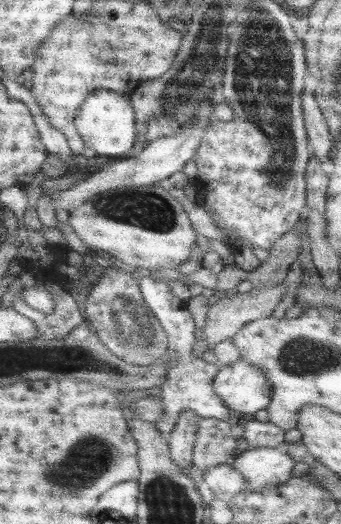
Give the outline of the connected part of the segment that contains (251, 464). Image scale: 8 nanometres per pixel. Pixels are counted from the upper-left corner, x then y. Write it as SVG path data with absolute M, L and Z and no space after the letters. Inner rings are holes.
M283 447L249 448L231 461L236 472L245 479L247 492L263 491L267 487L279 486L292 478L294 462Z

